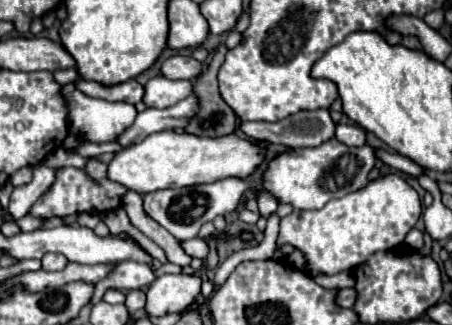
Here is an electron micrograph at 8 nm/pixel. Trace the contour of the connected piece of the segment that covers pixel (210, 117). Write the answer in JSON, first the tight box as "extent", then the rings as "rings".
{"extent":[184,44,236,136],"rings":[[[220,44],[208,68],[192,80],[192,94],[198,100],[198,112],[190,118],[184,132],[196,136],[224,136],[236,128],[236,114],[218,92],[218,70],[226,56],[226,46]]]}

